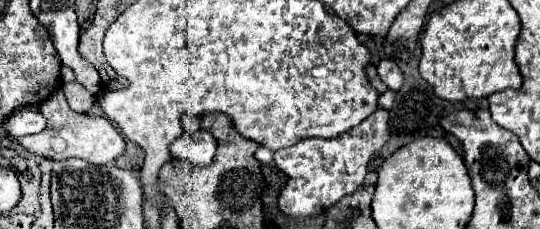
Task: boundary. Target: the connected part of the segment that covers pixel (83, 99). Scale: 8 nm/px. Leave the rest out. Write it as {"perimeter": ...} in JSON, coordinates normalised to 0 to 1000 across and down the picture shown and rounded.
{"perimeter":[[[146,358],[117,367],[117,384],[120,384],[120,428],[139,489],[165,489],[176,463],[176,419],[161,402]]]}

